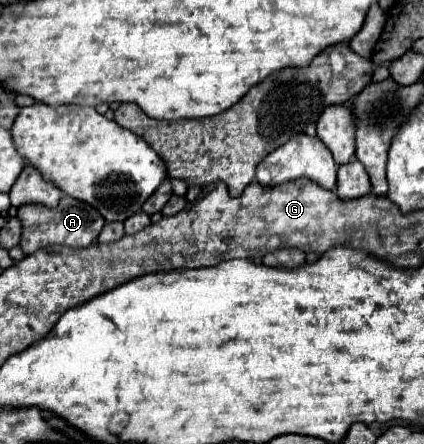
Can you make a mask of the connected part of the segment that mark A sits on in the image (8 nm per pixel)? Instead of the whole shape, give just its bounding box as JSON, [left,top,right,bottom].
[18,195,106,255]

